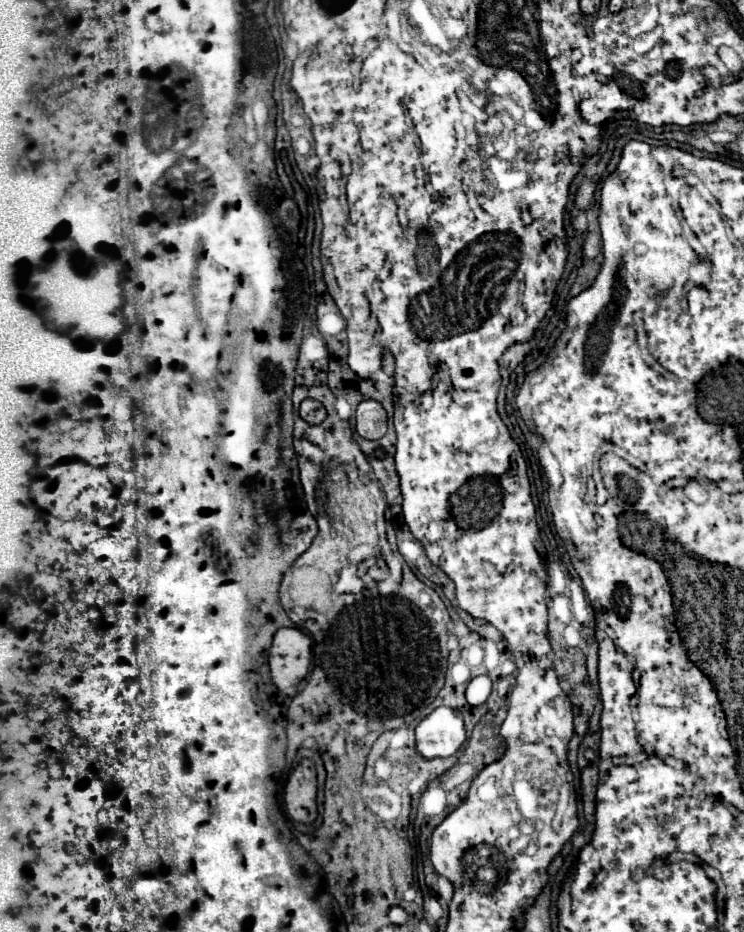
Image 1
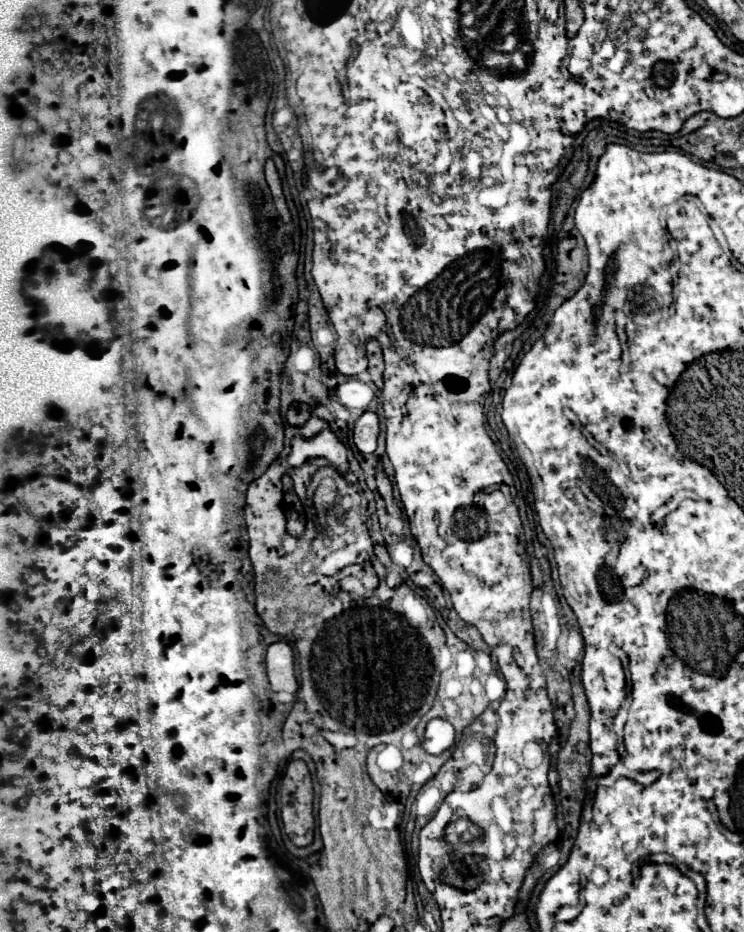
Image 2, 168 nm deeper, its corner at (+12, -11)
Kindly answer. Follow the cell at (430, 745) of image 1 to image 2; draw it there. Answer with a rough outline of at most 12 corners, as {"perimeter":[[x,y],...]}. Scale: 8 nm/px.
{"perimeter":[[444,719],[426,727],[424,749],[440,755],[454,743],[454,727]]}

